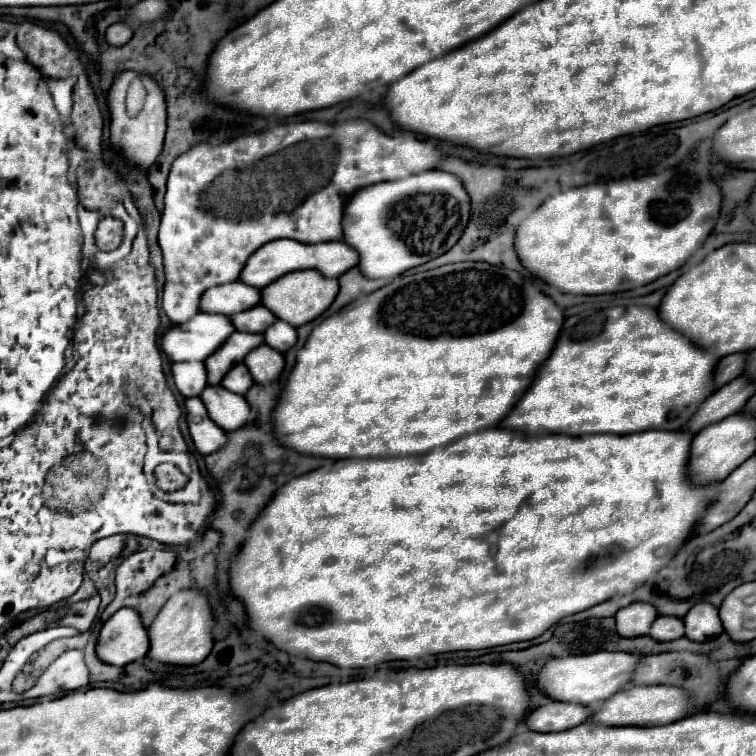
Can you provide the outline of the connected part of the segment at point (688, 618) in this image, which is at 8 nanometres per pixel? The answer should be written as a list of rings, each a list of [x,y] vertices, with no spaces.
[[[697,603],[691,611],[683,617],[685,623],[685,637],[691,641],[709,641],[723,633],[719,609],[711,603]]]

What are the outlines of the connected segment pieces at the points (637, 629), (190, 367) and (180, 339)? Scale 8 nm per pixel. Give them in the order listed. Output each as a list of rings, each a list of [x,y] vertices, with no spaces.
[[[633,603],[625,609],[619,609],[615,615],[617,633],[623,637],[641,637],[647,635],[651,623],[657,619],[657,611],[649,603]]]
[[[173,363],[175,387],[183,397],[197,397],[207,387],[207,371],[203,363]]]
[[[197,313],[193,319],[171,327],[161,337],[161,349],[171,361],[205,361],[233,331],[227,315]]]

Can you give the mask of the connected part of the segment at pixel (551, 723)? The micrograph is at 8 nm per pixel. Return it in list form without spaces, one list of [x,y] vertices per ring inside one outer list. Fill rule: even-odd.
[[[549,701],[547,705],[537,707],[529,713],[529,719],[525,719],[527,729],[549,733],[549,731],[565,731],[571,727],[577,727],[585,721],[589,721],[591,709],[575,703],[559,703]]]

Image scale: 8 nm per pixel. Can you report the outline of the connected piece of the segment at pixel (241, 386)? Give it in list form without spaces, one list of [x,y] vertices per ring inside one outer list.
[[[237,363],[227,371],[221,385],[237,395],[245,395],[249,391],[249,387],[253,385],[253,377],[249,375],[249,369],[243,363]]]

